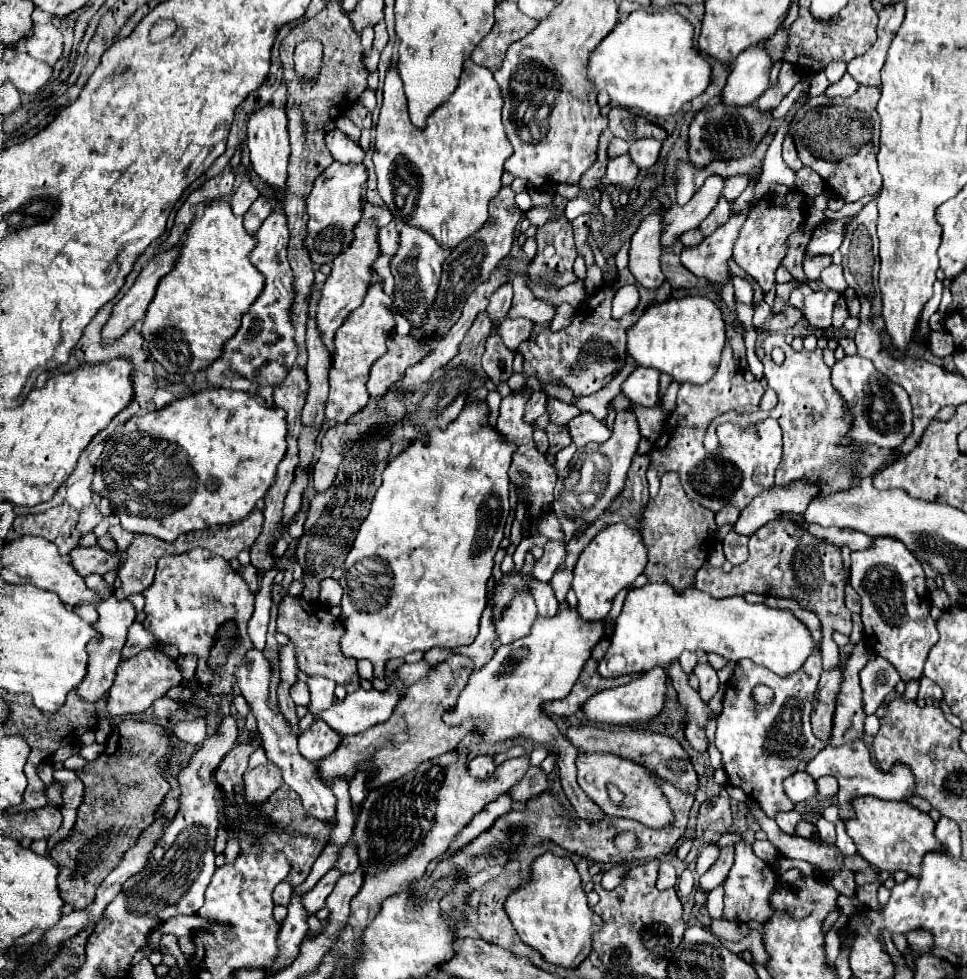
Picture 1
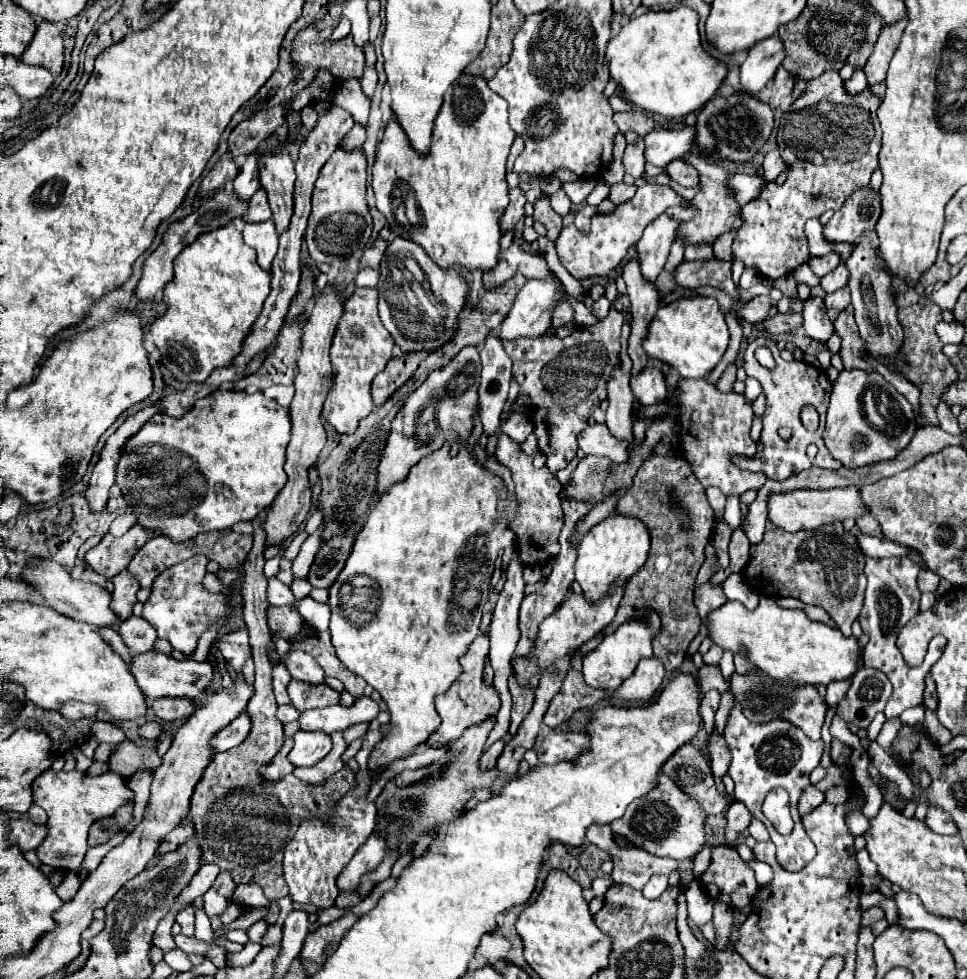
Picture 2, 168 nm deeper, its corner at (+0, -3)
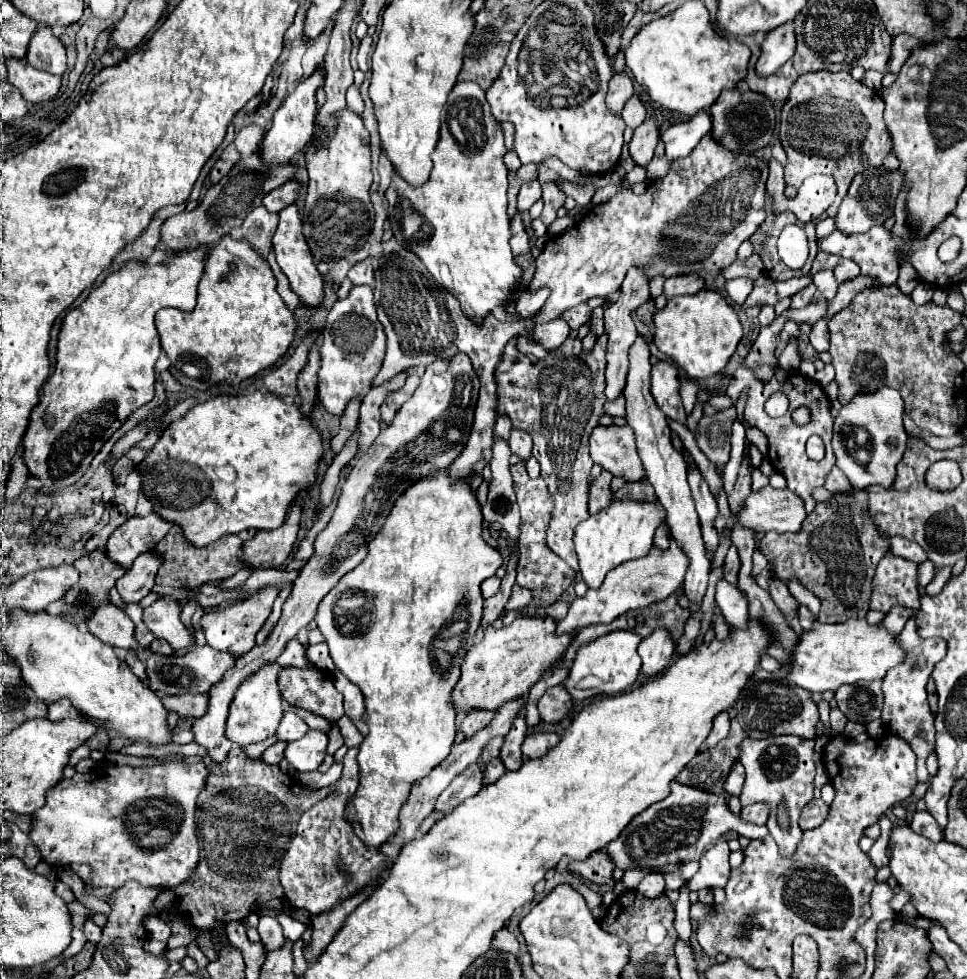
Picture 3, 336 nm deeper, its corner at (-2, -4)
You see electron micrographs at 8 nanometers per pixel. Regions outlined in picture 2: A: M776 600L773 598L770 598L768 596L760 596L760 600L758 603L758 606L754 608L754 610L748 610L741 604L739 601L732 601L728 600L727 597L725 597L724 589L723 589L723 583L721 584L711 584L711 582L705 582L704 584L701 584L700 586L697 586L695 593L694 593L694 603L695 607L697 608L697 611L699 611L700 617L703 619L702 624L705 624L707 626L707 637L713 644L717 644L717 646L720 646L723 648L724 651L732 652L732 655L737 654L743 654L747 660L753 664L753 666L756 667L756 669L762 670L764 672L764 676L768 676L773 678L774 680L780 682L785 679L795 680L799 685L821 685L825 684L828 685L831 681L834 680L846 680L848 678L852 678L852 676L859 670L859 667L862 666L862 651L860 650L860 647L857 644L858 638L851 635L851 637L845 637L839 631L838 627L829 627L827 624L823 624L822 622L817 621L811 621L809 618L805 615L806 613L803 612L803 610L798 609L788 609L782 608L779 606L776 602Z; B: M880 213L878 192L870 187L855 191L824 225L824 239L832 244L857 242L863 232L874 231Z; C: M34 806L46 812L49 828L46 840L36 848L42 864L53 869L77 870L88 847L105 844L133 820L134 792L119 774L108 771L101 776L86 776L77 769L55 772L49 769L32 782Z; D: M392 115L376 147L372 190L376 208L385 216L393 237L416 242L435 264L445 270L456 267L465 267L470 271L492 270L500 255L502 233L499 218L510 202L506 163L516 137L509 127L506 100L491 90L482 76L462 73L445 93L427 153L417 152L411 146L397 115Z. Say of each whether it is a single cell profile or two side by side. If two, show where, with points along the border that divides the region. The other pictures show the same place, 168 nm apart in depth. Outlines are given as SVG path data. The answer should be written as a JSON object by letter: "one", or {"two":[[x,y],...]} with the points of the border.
{"A":{"two":[[728,600],[716,606],[704,619]]},"B":"one","C":{"two":[[132,800],[120,806],[112,815],[100,817],[89,827],[87,833],[88,846]]},"D":"one"}

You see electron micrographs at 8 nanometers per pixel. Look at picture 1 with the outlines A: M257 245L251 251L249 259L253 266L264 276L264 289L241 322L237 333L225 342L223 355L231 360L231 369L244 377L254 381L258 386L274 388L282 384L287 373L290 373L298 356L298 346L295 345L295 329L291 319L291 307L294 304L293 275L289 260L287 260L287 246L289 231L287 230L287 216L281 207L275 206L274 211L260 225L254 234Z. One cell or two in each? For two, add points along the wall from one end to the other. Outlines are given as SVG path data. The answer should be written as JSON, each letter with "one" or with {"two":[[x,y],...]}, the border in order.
{"A":"one"}

